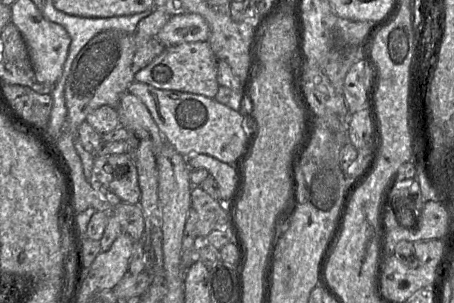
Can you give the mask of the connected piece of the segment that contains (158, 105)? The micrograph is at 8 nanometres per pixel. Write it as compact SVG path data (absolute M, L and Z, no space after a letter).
M137 81L129 85L128 92L141 100L165 141L184 157L205 154L228 164L232 164L240 157L246 133L242 117L236 110L217 102L214 98L161 90Z

